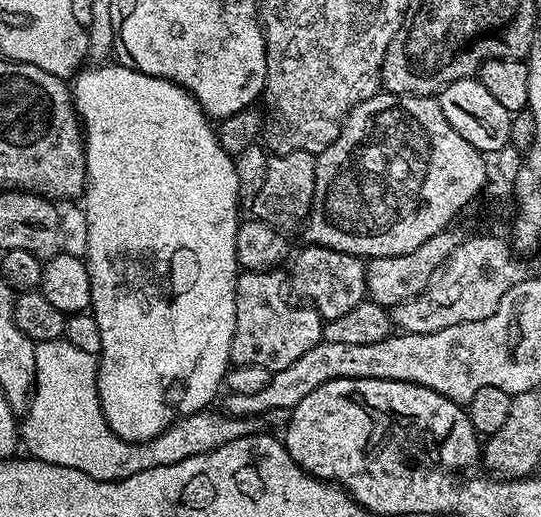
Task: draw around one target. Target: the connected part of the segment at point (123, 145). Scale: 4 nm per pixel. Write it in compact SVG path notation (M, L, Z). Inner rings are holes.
M97 63L89 68L93 69L88 69L88 67L82 68L72 78L71 92L73 95L73 108L78 118L83 122L83 140L85 143L85 176L87 180L83 194L83 208L87 215L87 247L89 250L85 252L84 260L88 264L89 278L91 279L91 299L93 300L91 312L95 323L99 323L101 339L100 364L97 367L97 390L99 391L99 399L103 407L103 415L107 419L110 431L115 435L119 435L125 441L151 441L155 435L162 433L168 425L172 425L177 418L189 417L193 413L202 412L208 406L205 404L217 392L222 392L225 374L231 368L229 344L235 331L235 295L237 294L237 279L239 276L237 252L235 251L235 239L237 238L237 227L239 224L239 216L237 217L237 209L239 210L239 175L235 175L235 159L227 151L223 151L223 147L217 142L217 130L211 124L210 118L206 117L200 103L182 85L176 85L175 82L168 81L166 77L152 77L146 73L140 73L120 63Z

